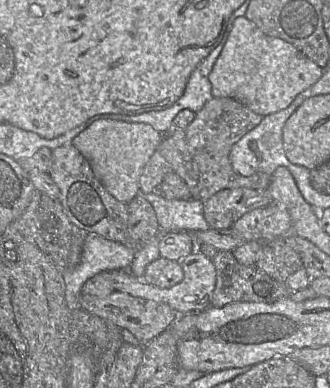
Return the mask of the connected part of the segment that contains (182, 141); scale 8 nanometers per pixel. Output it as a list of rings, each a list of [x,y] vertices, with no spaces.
[[[213,97],[196,113],[195,119],[186,128],[175,128],[170,133],[164,134],[166,136],[157,150],[171,169],[187,183],[192,199],[205,203],[223,189],[268,189],[272,175],[257,172],[246,177],[236,172],[230,162],[232,146],[258,126],[263,117],[233,98]]]

